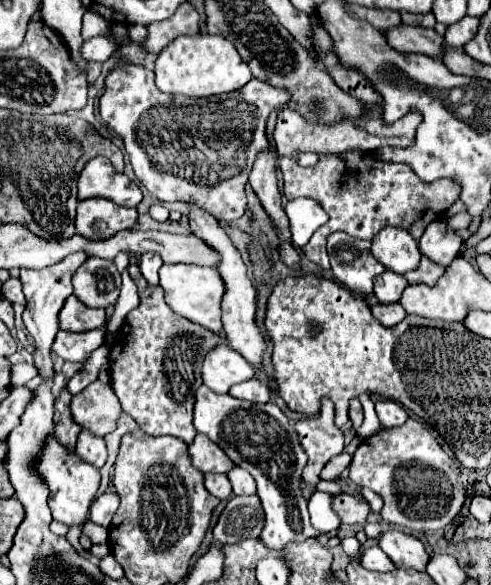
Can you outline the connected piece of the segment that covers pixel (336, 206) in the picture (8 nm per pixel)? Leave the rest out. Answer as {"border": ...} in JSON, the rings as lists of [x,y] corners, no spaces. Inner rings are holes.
{"border":[[[341,153],[325,155],[323,161],[315,167],[293,165],[288,157],[279,159],[279,169],[285,187],[287,199],[311,197],[317,199],[327,211],[329,220],[322,225],[301,248],[313,263],[321,269],[330,269],[327,253],[327,235],[336,231],[349,233],[357,239],[373,239],[383,227],[393,225],[407,229],[413,239],[419,239],[425,227],[439,219],[453,201],[459,199],[459,185],[451,179],[437,179],[433,183],[423,183],[407,163],[381,163],[375,153]]]}

